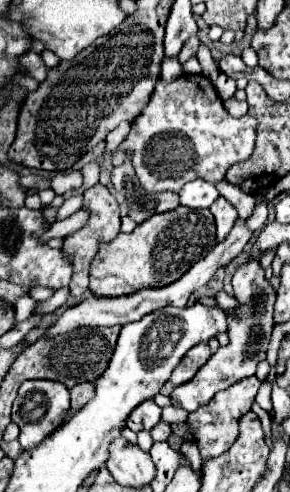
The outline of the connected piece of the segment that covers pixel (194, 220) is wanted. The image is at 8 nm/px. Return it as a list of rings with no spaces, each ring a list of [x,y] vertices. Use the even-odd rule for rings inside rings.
[[[177,206],[165,214],[153,214],[149,220],[141,222],[131,234],[119,234],[117,240],[101,244],[93,264],[91,264],[91,284],[89,290],[95,296],[125,296],[133,294],[139,288],[159,288],[181,278],[197,260],[203,260],[217,246],[215,238],[215,220],[209,208],[187,208]]]

